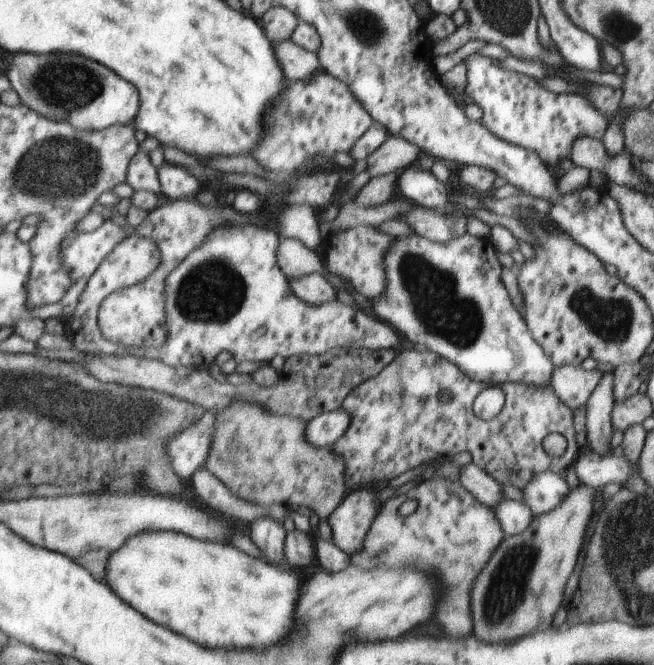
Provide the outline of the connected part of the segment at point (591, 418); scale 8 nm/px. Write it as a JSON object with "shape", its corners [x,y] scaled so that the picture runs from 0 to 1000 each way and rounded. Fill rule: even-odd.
{"shape":[[[939,556],[922,562],[893,612],[898,617],[898,665],[905,678],[917,684],[934,681],[936,677],[931,669],[939,650],[934,636],[940,608],[937,559]]]}

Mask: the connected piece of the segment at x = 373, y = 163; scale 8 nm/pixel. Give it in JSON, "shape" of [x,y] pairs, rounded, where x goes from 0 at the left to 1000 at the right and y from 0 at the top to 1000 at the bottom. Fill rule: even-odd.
{"shape":[[[596,202],[581,224],[563,235],[560,257],[566,259],[567,268],[609,263],[613,256],[639,245],[645,232],[647,226],[635,215]]]}

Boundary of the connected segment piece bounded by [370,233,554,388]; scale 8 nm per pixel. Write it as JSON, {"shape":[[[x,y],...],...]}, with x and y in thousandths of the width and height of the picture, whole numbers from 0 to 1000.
{"shape":[[[717,350],[679,365],[657,362],[651,356],[642,356],[636,352],[624,355],[618,361],[606,358],[604,370],[598,373],[596,382],[590,385],[587,397],[590,397],[590,438],[586,441],[587,445],[583,444],[569,451],[566,469],[575,478],[590,483],[606,499],[616,501],[618,508],[624,508],[630,517],[648,517],[659,529],[700,550],[722,573],[739,573],[746,580],[761,580],[765,574],[803,576],[804,579],[817,579],[820,583],[843,577],[844,565],[847,565],[847,544],[836,535],[835,526],[818,511],[817,504],[807,499],[806,484],[801,484],[801,478],[792,472],[792,466],[780,454],[780,445],[777,445],[768,423],[768,400],[761,394],[758,376],[755,376],[755,370],[749,364],[743,364],[743,359],[725,358]]]}

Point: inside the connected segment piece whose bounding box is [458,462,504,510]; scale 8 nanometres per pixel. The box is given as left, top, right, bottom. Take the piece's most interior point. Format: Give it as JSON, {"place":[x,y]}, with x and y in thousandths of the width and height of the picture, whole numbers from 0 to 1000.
{"place":[743,735]}

